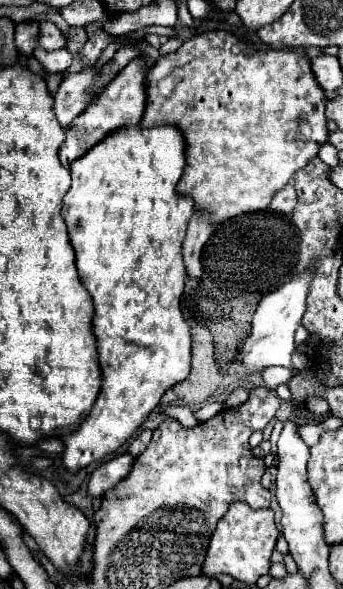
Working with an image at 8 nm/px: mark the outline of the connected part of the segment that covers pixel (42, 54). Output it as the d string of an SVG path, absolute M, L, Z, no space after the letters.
M35 48L35 56L47 72L65 72L73 62L73 54L67 48L53 52L47 52L45 48Z

